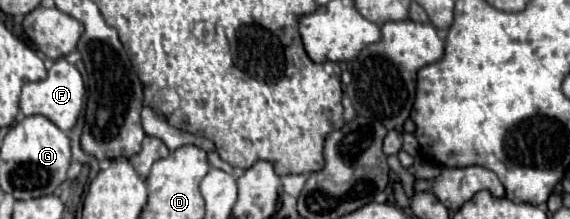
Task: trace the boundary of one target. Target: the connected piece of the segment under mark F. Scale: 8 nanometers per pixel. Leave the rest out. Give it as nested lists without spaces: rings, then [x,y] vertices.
[[[60,58],[54,62],[54,66],[48,70],[48,78],[40,80],[40,82],[28,82],[22,88],[22,96],[20,96],[20,110],[24,116],[46,116],[48,120],[52,120],[60,130],[68,132],[72,130],[72,126],[76,124],[82,104],[84,104],[84,80],[82,74],[78,72],[76,66],[68,64],[66,58]]]

